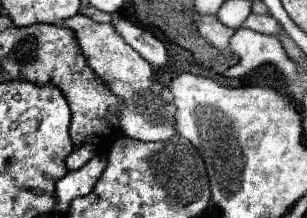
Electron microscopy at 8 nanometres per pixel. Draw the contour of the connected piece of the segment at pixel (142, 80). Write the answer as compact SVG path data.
M72 16L64 22L64 26L76 32L80 48L88 58L88 64L94 68L96 76L110 82L110 90L124 100L124 108L120 112L120 126L124 134L136 140L172 138L172 94L168 94L168 88L154 82L152 66L116 34L112 24L98 24L86 16Z

